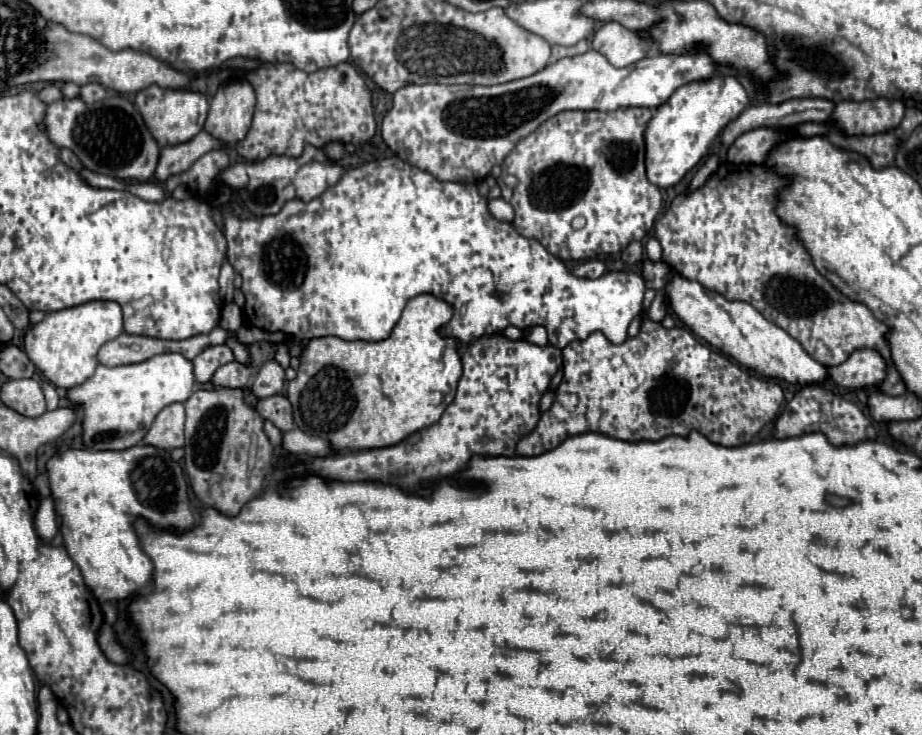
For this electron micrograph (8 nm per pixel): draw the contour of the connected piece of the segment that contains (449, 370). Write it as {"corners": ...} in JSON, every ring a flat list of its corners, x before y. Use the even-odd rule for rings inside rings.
{"corners":[[421,294,407,302,401,320,387,340,345,342,333,336,309,340,301,356,297,378,287,386,295,426,309,436,327,440,333,452,359,452,395,446,409,434,435,424,445,408,453,402,457,382,463,372,457,342,439,334,439,326,449,322,451,314,453,310,447,302,431,294]]}

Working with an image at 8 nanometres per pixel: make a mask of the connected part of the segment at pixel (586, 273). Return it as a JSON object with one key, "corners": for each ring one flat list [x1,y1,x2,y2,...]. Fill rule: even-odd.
{"corners":[[587,260,573,268,573,274,581,278,599,278,605,272,605,264,601,260]]}

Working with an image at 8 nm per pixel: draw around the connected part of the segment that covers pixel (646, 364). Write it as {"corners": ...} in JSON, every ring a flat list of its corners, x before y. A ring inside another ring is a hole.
{"corners":[[641,312,641,330,635,338,623,344,611,344,601,332,593,332,587,340,575,340,563,350,563,380,555,390,553,406,541,414,531,434,517,442,517,456,541,456,553,450,569,436,599,432,617,440,641,442,663,440,667,436,689,436,697,430,709,442,719,446,743,446,771,420,777,418,783,402,783,390,775,380,749,374,739,364,733,364,725,354,713,352,687,328,663,328,653,322,647,312]]}

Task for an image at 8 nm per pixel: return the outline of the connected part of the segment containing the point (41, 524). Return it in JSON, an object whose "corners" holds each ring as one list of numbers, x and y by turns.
{"corners":[[43,498,35,516,35,530,37,534,45,540,51,542,53,536,57,534,57,526,55,526,55,506,53,506,53,498]]}

